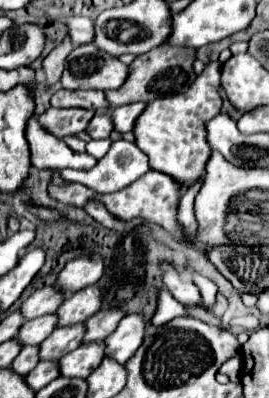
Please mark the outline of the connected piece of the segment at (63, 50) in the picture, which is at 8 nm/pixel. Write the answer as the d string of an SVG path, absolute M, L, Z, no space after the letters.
M69 36L61 42L61 44L57 44L53 50L51 50L51 54L43 60L43 70L45 70L45 76L47 76L47 84L49 86L53 86L59 78L61 78L61 72L63 72L63 68L65 68L65 60L67 60L67 56L69 56L69 52L73 50L73 44L71 44L71 40L69 40Z

